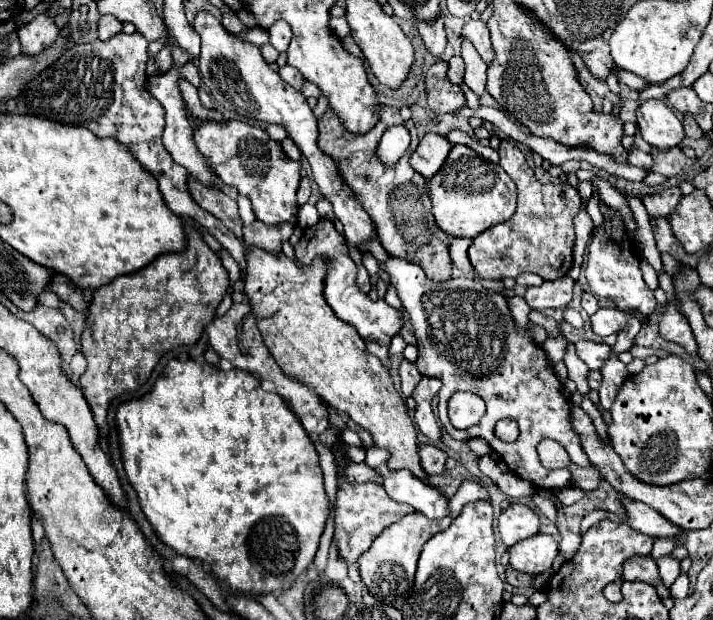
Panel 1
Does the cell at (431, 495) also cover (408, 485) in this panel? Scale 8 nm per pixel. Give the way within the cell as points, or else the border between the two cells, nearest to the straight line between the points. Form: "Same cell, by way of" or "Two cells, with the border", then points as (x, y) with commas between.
Same cell, by way of (420, 493)

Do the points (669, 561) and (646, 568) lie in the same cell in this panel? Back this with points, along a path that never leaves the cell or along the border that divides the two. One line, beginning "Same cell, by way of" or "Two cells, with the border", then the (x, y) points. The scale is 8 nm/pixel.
Two cells, with the border (656, 561), (659, 569), (659, 576), (661, 582), (667, 588), (670, 588)

